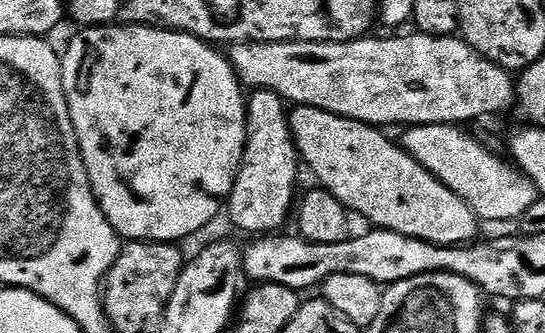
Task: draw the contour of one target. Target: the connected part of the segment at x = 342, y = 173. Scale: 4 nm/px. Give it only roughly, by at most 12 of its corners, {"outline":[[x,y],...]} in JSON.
{"outline":[[293,106],[296,154],[373,228],[468,245],[478,217],[383,130]]}

